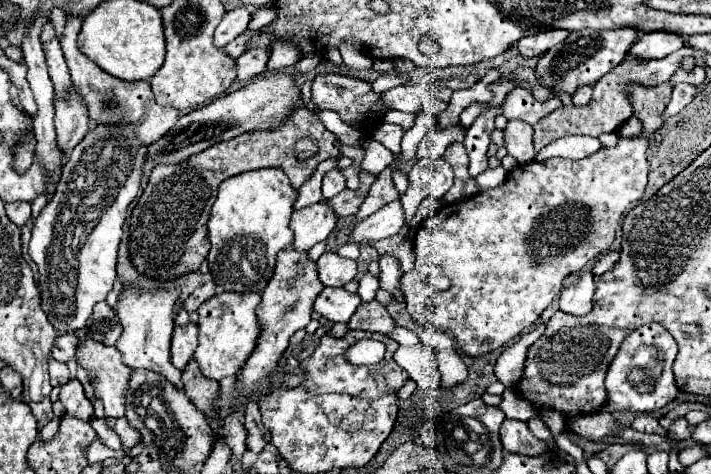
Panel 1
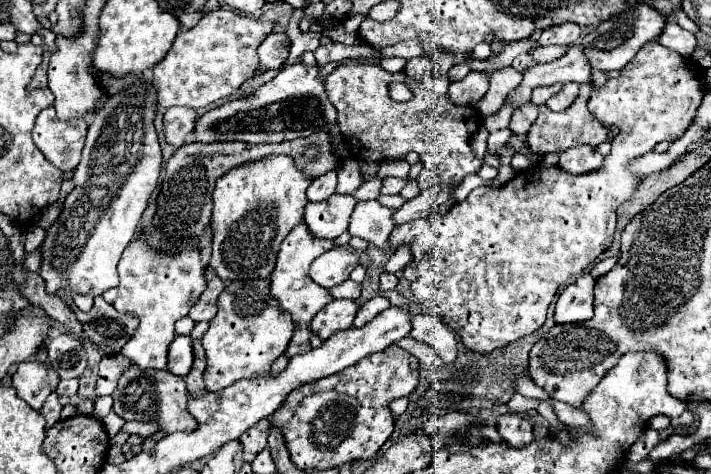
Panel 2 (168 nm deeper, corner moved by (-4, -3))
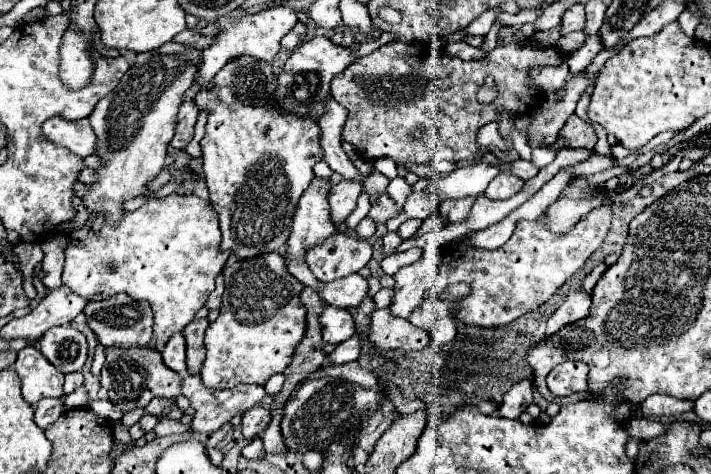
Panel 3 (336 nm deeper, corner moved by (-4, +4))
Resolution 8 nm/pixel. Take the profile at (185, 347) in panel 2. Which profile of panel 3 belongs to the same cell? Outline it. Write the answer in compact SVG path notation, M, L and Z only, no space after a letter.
M180 332L166 342L162 350L162 358L170 370L176 370L178 374L186 372L186 340Z

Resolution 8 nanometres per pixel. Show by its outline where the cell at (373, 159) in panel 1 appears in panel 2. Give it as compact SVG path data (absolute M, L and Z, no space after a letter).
M384 177L384 179L382 179L382 189L380 189L380 193L382 193L382 195L398 195L404 185L406 185L404 179Z

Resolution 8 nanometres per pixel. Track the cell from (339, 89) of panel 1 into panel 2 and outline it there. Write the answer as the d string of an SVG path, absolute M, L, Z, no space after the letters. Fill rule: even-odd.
M364 61L342 63L326 77L324 89L330 103L336 107L336 121L340 123L352 153L362 155L356 159L404 159L408 151L416 151L424 163L424 169L418 175L420 189L430 189L440 183L456 187L468 173L476 173L482 167L480 159L470 149L470 139L480 125L480 117L474 109L468 105L454 105L448 97L426 91L404 71L388 73L380 65ZM392 81L406 83L414 97L406 103L394 101L388 89Z

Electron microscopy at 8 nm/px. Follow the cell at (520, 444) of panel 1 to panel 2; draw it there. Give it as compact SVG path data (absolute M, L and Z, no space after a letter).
M506 413L498 417L498 433L510 447L518 447L518 449L532 443L534 439L528 417L520 413Z

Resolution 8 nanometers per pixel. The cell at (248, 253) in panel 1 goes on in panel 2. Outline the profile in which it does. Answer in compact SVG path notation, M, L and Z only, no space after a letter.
M272 155L256 163L246 163L216 181L210 265L222 281L230 283L238 279L270 277L280 243L296 225L302 223L304 207L308 203L306 189L310 183L312 177L304 177L288 155Z

